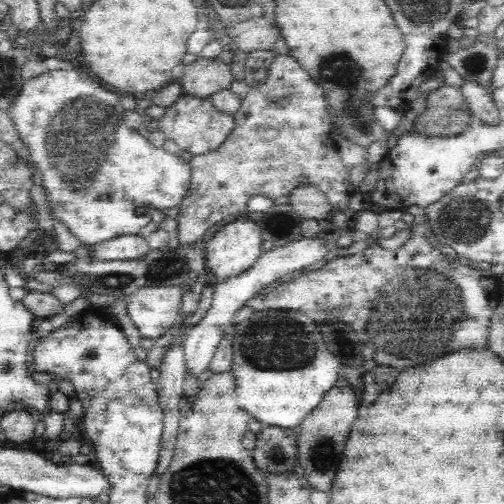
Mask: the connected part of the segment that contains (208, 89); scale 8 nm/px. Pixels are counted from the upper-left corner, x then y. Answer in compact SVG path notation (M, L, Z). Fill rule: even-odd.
M198 56L190 65L184 66L184 74L178 81L184 94L210 97L218 90L230 87L234 80L231 66L220 57Z

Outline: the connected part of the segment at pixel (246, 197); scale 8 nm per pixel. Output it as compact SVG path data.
M288 53L275 56L269 69L268 76L250 87L241 100L239 109L233 112L237 117L237 126L225 144L213 153L193 156L189 161L190 184L186 196L180 200L179 213L175 218L178 228L173 234L178 238L178 249L184 252L191 268L188 281L181 288L181 314L188 315L197 310L204 283L210 276L205 267L206 232L226 216L242 218L248 215L247 204L253 196L262 195L274 201L301 186L313 186L326 195L333 212L346 212L350 197L356 192L356 188L350 183L350 169L342 162L338 150L333 125L322 98L322 89L314 84Z

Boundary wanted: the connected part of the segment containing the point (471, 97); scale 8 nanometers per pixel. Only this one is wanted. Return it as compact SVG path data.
M463 83L462 92L469 103L469 112L483 125L500 126L500 111L493 99L493 92L474 83Z

